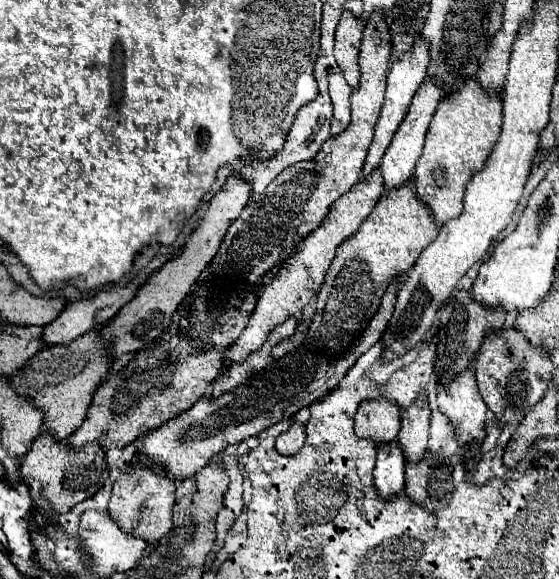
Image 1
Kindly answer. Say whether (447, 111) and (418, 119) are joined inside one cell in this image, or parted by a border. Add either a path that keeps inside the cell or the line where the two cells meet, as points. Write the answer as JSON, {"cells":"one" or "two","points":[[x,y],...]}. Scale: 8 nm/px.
{"cells":"two","points":[[413,177],[416,164],[422,155],[426,132],[443,95]]}

